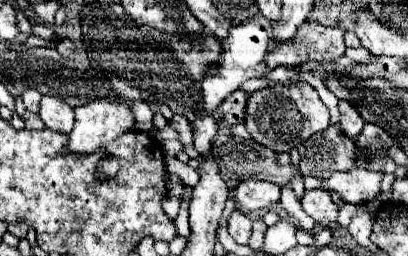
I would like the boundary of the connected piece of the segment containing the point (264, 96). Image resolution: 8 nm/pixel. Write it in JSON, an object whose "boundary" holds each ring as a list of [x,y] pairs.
{"boundary":[[[307,83],[297,85],[273,85],[259,91],[253,91],[245,107],[245,127],[249,135],[263,147],[269,147],[275,153],[291,151],[305,143],[313,133],[319,133],[329,127],[329,109],[319,99],[317,91]]]}

